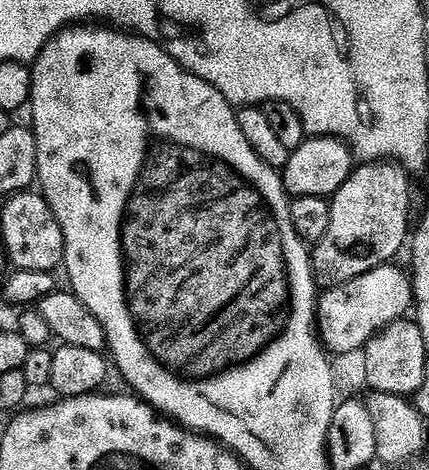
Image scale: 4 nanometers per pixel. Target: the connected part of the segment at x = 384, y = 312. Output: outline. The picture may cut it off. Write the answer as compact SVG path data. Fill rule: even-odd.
M395 266L378 267L345 285L326 288L318 296L317 335L332 356L364 350L379 331L404 318L412 310L413 292L408 272Z

